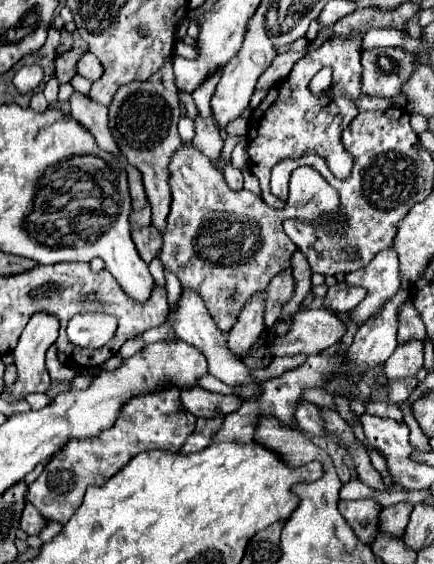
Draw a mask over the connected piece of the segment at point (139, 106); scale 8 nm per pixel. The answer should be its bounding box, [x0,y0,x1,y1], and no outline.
[108,56,182,232]

